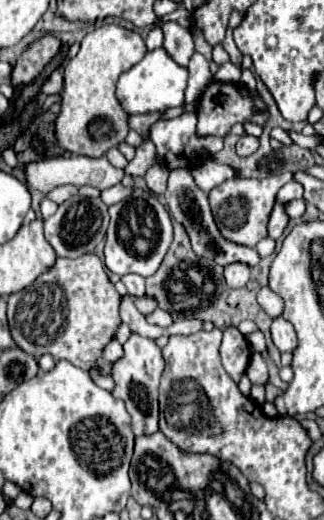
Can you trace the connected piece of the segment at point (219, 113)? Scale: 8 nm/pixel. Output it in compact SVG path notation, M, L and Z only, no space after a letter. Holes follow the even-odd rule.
M213 81L205 89L205 93L199 97L197 117L199 117L199 123L197 123L197 133L199 135L221 135L221 137L225 137L229 133L231 125L239 123L239 121L253 121L253 123L259 123L261 127L265 127L267 111L265 111L263 101L251 97L251 93L247 89L243 89L239 83L219 83L219 81ZM255 107L259 107L261 111L255 113L253 111Z

